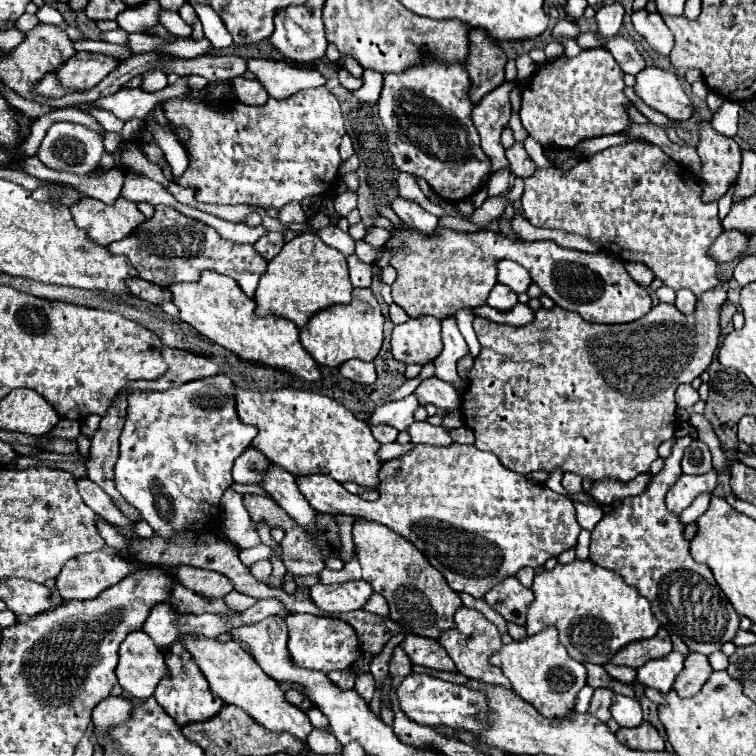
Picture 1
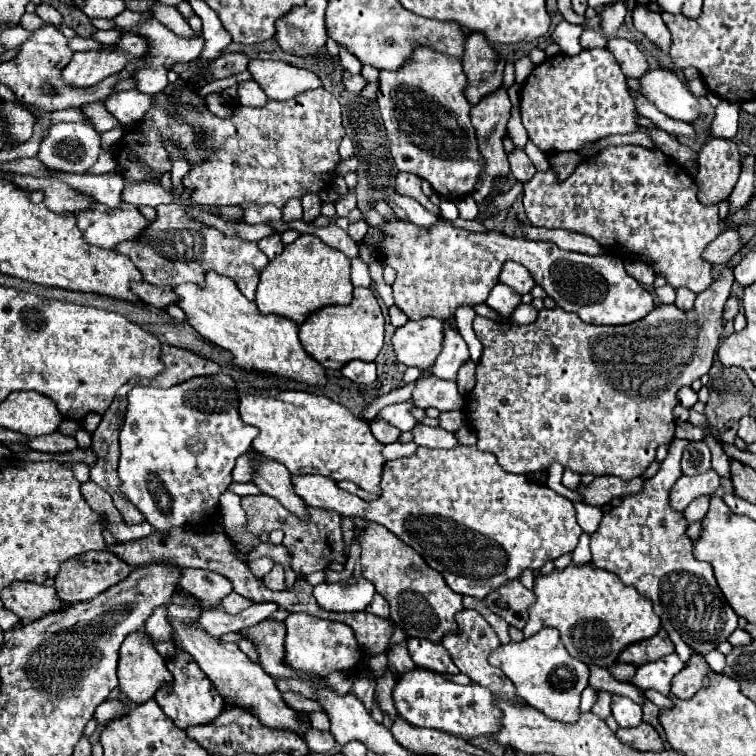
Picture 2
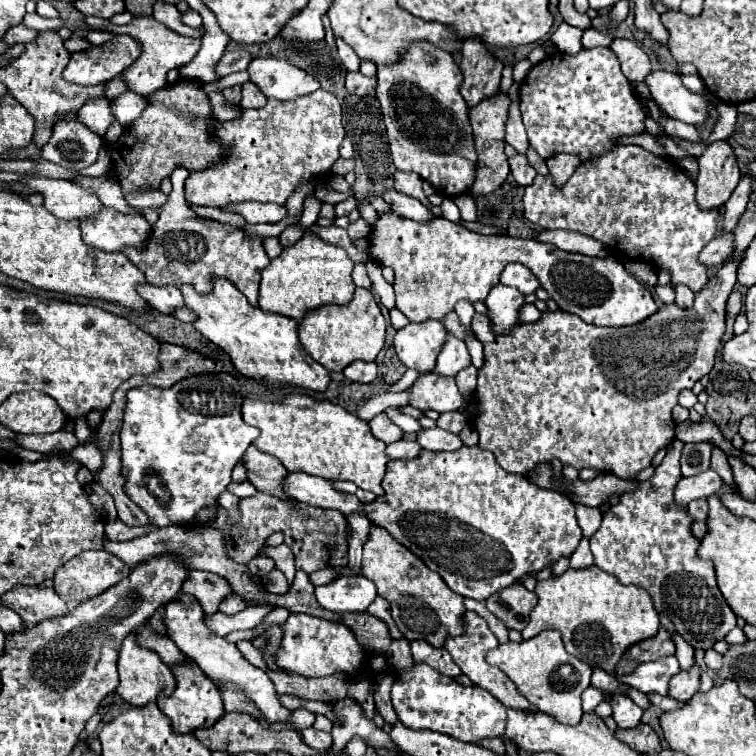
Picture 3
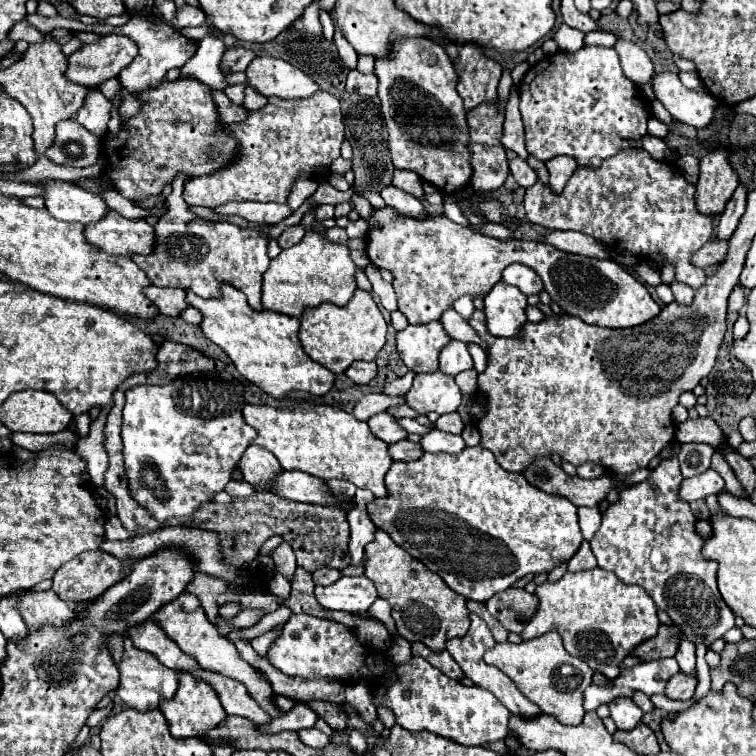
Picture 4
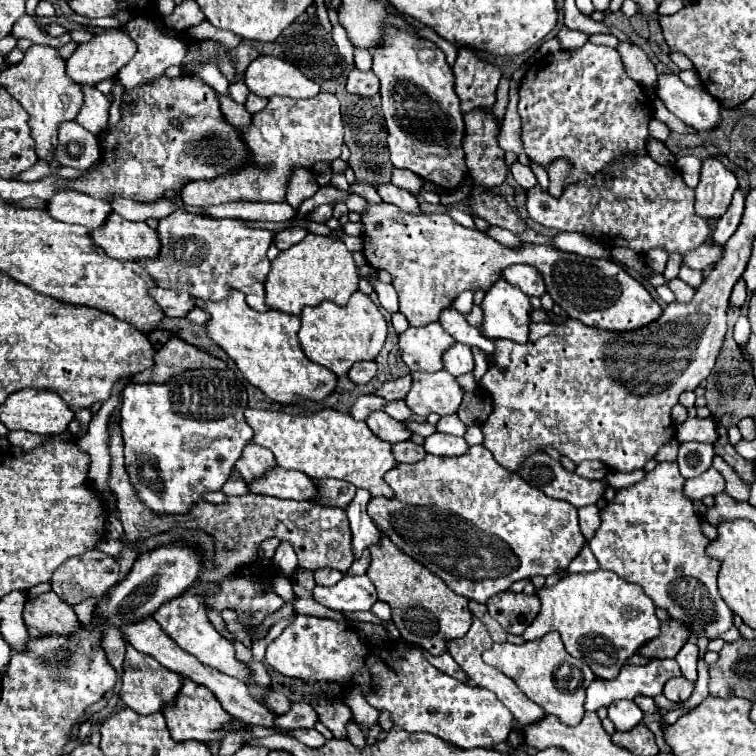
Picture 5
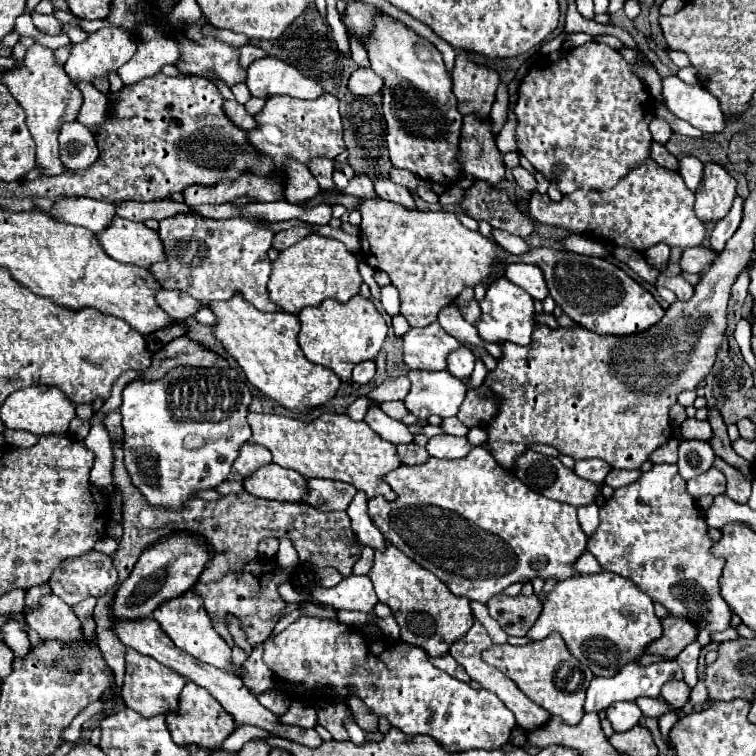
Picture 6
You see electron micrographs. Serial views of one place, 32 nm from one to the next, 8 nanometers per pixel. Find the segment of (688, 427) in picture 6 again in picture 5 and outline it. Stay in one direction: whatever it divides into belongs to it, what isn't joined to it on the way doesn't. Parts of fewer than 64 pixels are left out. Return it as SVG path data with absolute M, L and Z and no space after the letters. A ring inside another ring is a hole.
M688 418L680 426L676 426L676 438L680 442L696 440L696 442L710 442L710 444L714 444L714 438L716 438L714 422L710 418L706 418L706 420Z

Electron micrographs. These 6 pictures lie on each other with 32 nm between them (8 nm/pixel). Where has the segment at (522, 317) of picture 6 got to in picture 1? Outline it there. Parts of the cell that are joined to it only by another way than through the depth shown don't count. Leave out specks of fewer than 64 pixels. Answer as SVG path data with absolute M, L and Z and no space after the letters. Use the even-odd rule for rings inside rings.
M496 284L488 296L488 306L500 310L500 312L508 312L518 304L518 294L514 290L510 290L504 284Z

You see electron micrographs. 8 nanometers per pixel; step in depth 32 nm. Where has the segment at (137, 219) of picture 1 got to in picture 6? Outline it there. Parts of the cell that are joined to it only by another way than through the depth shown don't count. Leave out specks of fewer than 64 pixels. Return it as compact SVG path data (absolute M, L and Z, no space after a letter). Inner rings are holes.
M120 216L112 222L112 228L96 234L100 246L118 262L134 264L140 268L150 268L156 262L164 262L164 244L158 232L146 228L142 222L130 222Z

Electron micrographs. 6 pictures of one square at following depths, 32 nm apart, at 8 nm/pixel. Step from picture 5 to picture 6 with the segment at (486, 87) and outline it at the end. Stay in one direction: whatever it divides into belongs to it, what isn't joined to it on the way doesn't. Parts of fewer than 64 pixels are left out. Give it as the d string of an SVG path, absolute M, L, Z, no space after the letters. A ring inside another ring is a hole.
M462 52L456 56L452 82L452 92L458 100L458 112L464 116L474 114L486 120L496 98L496 88L500 84L498 72L470 62L468 54Z

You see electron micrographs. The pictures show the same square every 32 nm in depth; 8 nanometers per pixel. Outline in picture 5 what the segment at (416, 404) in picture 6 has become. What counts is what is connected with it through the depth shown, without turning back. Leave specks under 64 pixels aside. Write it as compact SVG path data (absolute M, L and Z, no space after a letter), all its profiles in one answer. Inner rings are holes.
M440 370L440 372L410 372L410 376L412 388L404 402L414 414L426 418L432 412L440 416L458 412L464 390L452 374Z

